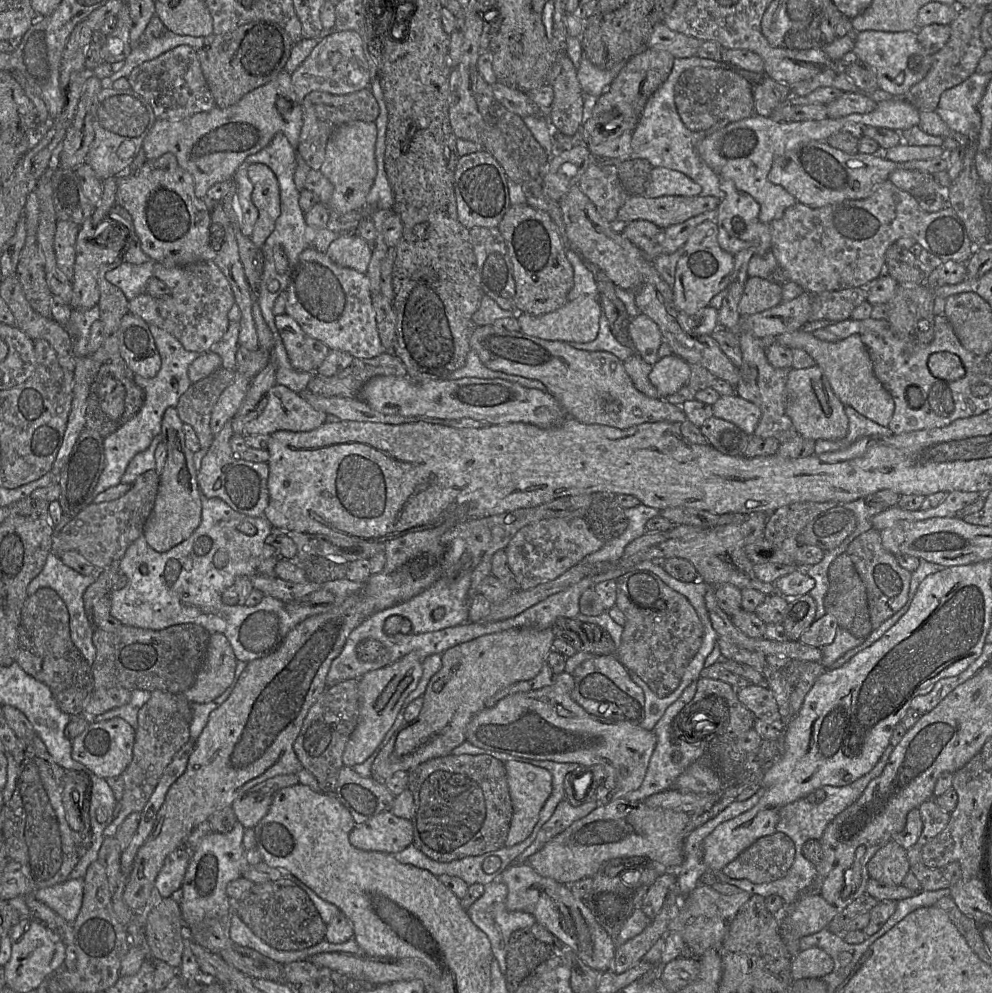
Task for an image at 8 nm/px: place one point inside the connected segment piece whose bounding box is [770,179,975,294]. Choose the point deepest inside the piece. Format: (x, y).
(843, 245)

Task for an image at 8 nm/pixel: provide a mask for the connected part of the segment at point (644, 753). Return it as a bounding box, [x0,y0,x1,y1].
[466,671,657,804]

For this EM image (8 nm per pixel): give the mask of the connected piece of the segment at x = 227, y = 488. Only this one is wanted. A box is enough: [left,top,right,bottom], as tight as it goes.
[197,421,269,517]

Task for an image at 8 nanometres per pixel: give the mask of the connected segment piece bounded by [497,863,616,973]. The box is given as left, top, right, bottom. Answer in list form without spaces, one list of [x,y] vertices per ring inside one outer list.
[[[527,863],[511,864],[497,879],[508,888],[506,908],[509,911],[530,913],[538,924],[547,928],[564,948],[576,953],[587,966],[600,973],[611,970],[615,942],[597,922],[585,901],[571,892],[569,885],[541,876]]]

